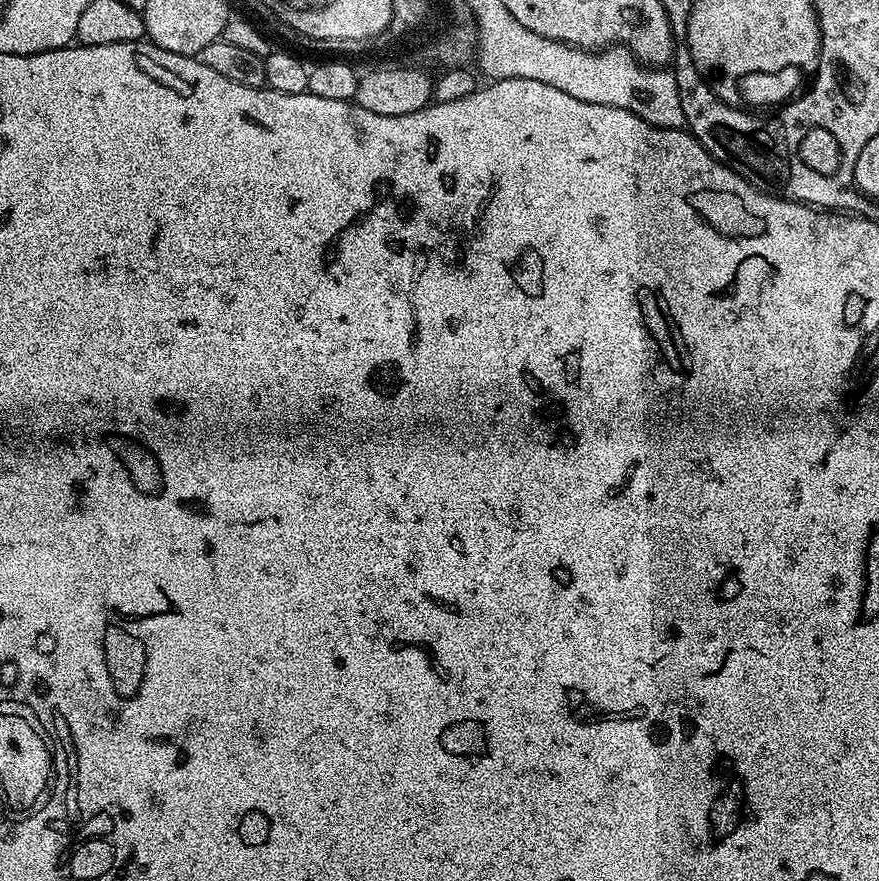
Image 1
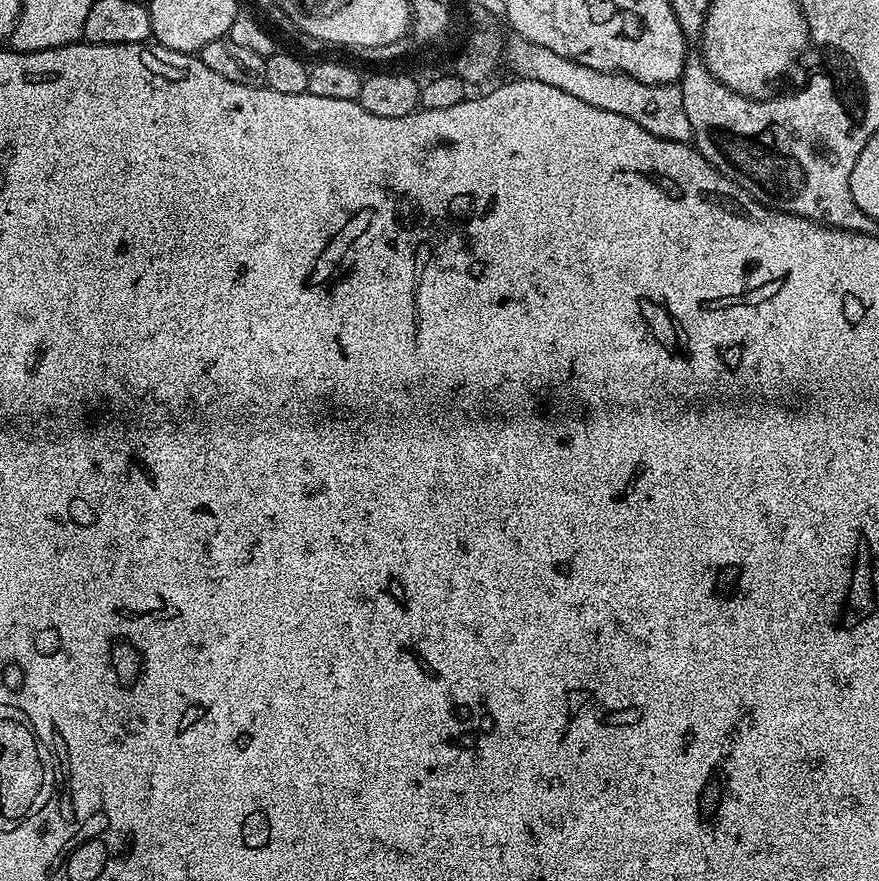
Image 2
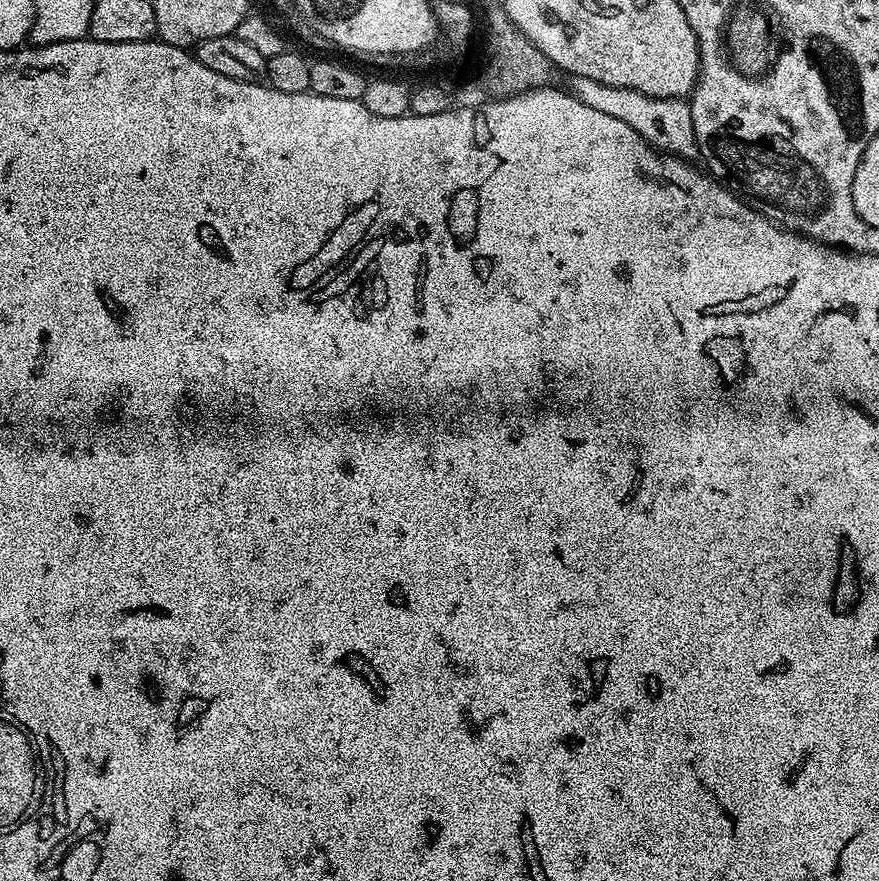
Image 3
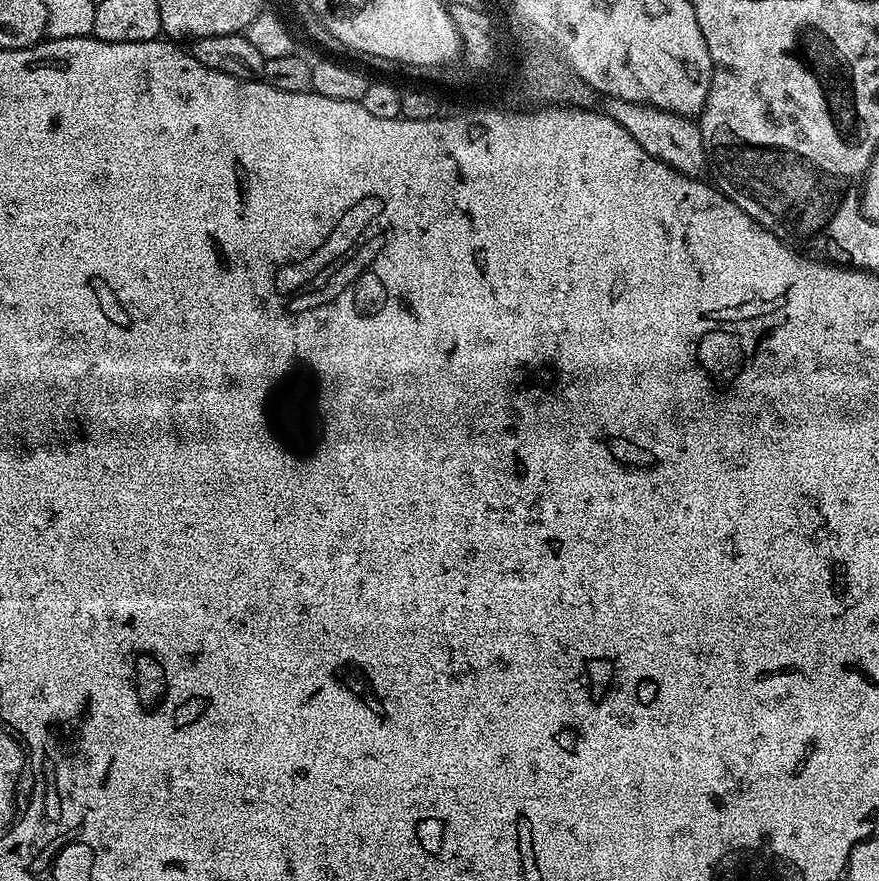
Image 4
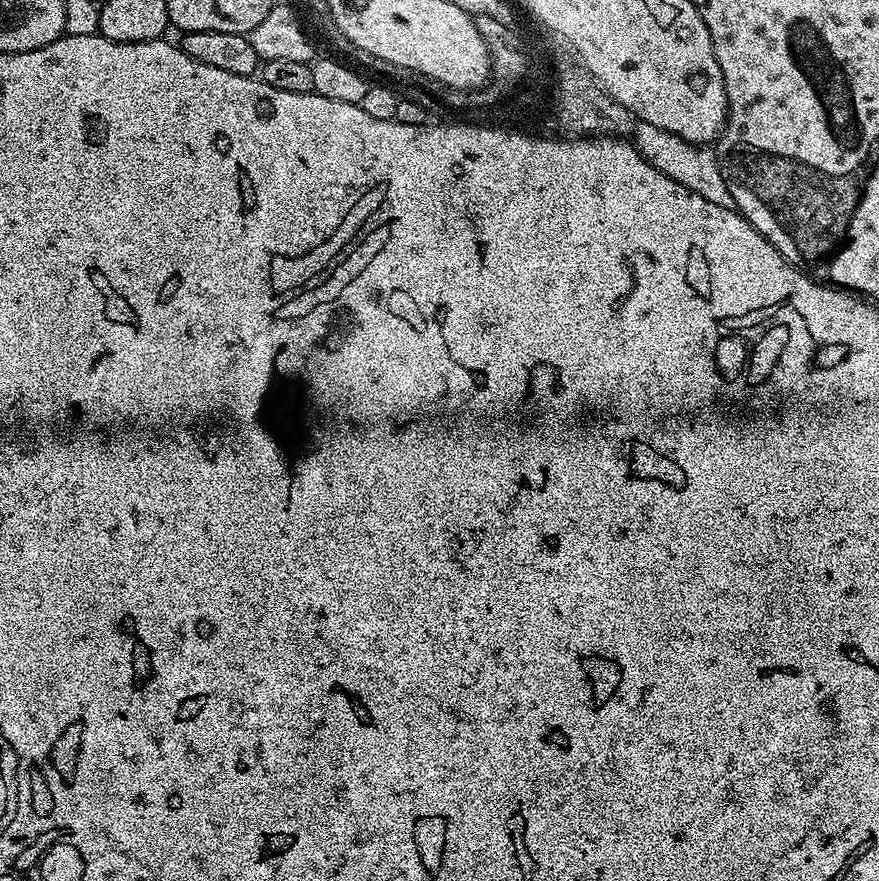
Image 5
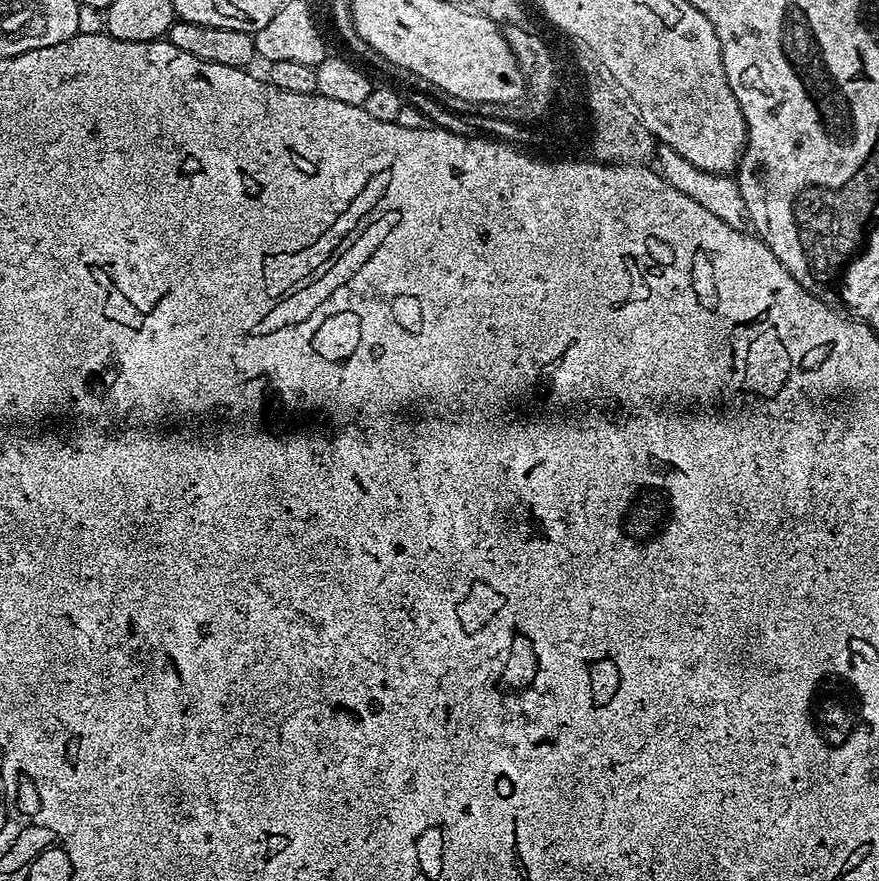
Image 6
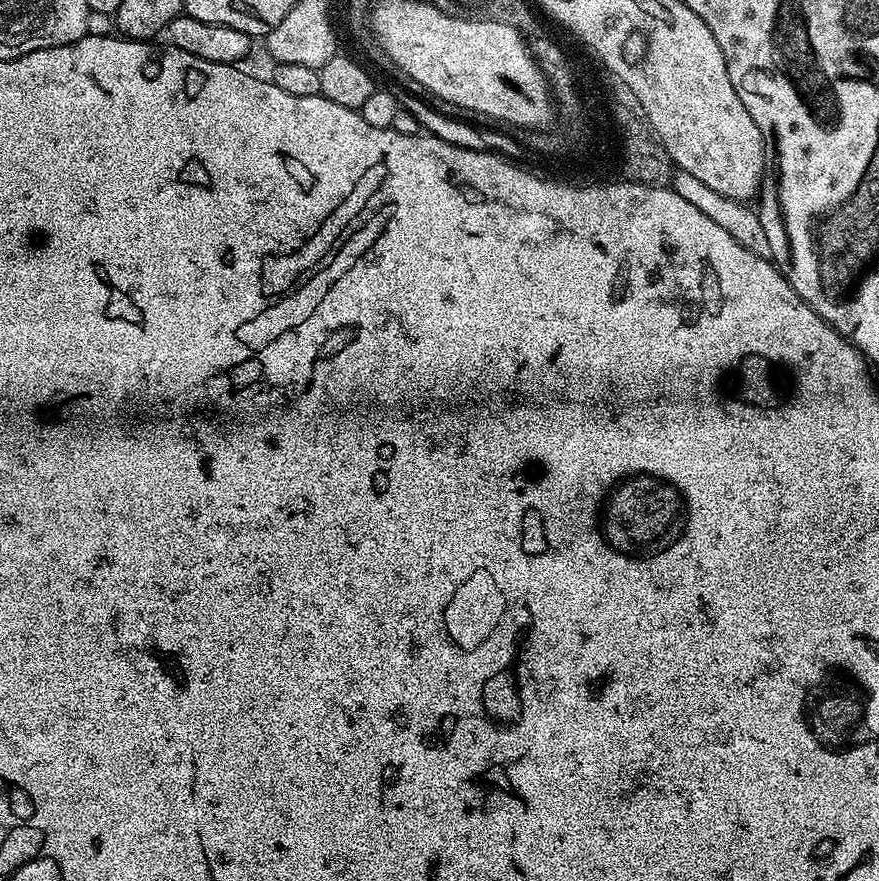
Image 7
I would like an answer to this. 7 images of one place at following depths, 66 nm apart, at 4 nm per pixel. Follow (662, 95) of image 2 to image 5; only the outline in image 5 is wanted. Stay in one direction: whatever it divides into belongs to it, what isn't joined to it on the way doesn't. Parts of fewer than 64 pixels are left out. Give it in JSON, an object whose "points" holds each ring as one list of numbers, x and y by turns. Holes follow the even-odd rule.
{"points":[[643,122,637,123,635,126,637,127,636,137,634,137,636,149,639,150,642,158,646,158,646,162,650,162,650,166,654,166,654,170,658,170,662,174,666,174,666,178,686,186,686,190,694,190,694,194,702,194,702,198,706,198,706,202,714,202,723,208,733,207,730,190,726,190,726,182,720,173,719,163,711,151,686,142,682,138,678,138,678,134,670,134,658,126,650,126]]}

